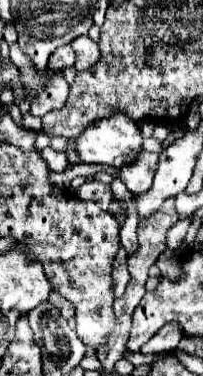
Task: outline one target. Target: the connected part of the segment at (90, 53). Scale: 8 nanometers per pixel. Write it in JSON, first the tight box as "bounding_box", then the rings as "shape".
{"bounding_box":[73,36,101,72],"shape":[[[81,36],[81,38],[75,38],[73,40],[73,50],[77,54],[77,60],[75,60],[75,68],[81,72],[81,70],[87,70],[89,66],[93,66],[97,62],[97,58],[101,56],[99,54],[99,46],[97,42],[93,42],[89,36]]]}

